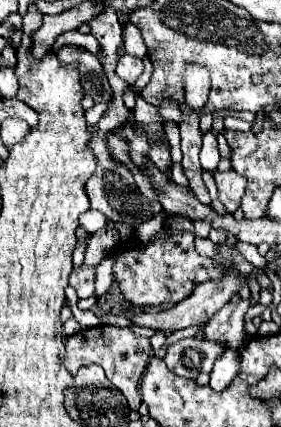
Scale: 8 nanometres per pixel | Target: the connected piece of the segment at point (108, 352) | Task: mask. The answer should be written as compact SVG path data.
M96 326L80 330L78 334L70 336L66 342L66 358L64 364L68 372L74 376L80 366L86 364L98 364L104 368L106 378L126 396L130 410L140 408L140 394L138 394L138 382L146 370L148 360L152 358L152 346L150 340L144 336L136 336L132 328L118 328L118 326Z

